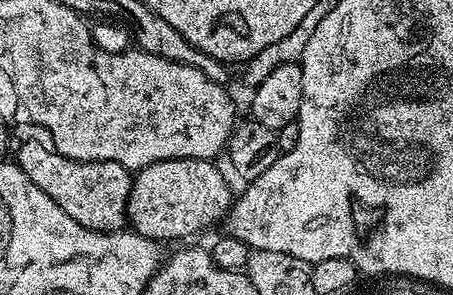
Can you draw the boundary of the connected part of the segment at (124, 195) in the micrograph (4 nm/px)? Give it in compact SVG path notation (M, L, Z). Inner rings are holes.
M26 140L18 148L16 163L44 194L48 194L48 198L52 198L52 202L56 202L56 206L60 206L60 210L64 210L64 214L76 218L80 226L97 232L121 232L127 227L126 207L132 172L120 166L120 162L73 160L57 152L49 143Z

